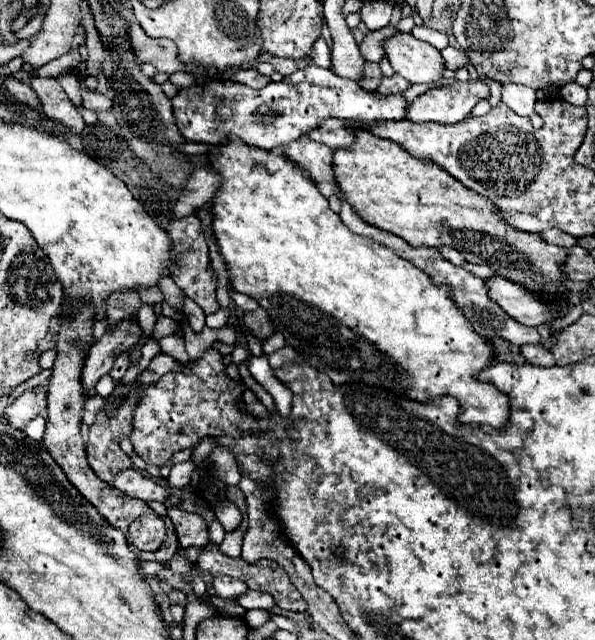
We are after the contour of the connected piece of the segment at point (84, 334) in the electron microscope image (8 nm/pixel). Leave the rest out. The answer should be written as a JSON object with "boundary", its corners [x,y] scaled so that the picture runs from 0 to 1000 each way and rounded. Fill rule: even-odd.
{"boundary":[[[139,470],[136,483],[116,491],[121,497],[116,508],[103,508],[99,530],[96,530],[96,561],[89,573],[89,586],[82,592],[82,614],[79,614],[79,673],[76,673],[76,702],[79,708],[96,720],[96,727],[109,736],[116,752],[129,761],[129,767],[166,798],[166,805],[193,827],[217,836],[217,823],[227,811],[257,802],[240,783],[210,777],[207,770],[197,770],[183,755],[170,752],[156,733],[146,723],[143,692],[133,677],[136,667],[136,645],[139,645],[139,627],[143,611],[136,602],[136,577],[143,567],[143,558],[156,539],[156,495],[160,483],[153,470]],[[133,536],[133,539],[126,539]]]}

